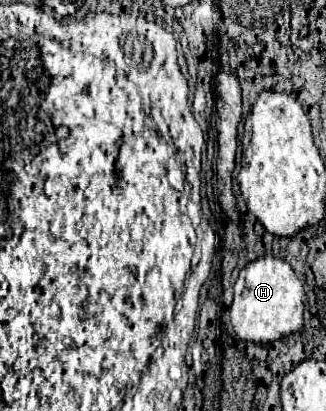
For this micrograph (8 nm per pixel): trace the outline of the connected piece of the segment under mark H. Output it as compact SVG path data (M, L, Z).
M264 256L246 264L234 284L234 302L230 306L236 336L246 342L266 344L298 332L304 324L304 298L302 282L286 260Z

